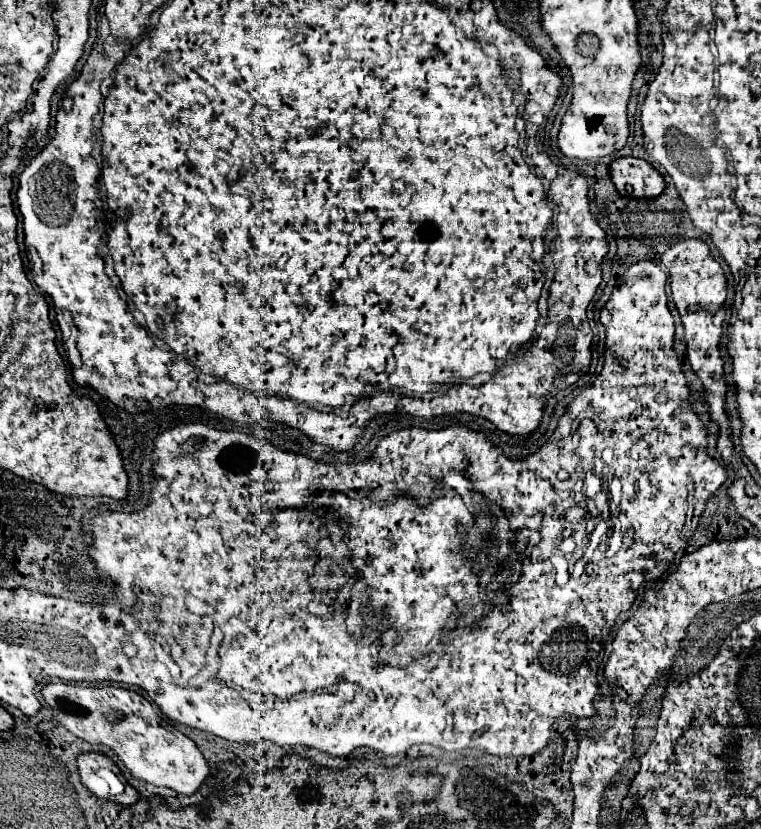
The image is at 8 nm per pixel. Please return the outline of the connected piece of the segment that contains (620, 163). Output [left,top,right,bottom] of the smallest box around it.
[611,157,665,197]

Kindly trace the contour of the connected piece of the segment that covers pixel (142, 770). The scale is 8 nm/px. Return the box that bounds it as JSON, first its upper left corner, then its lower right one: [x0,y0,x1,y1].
[43,683,209,795]

